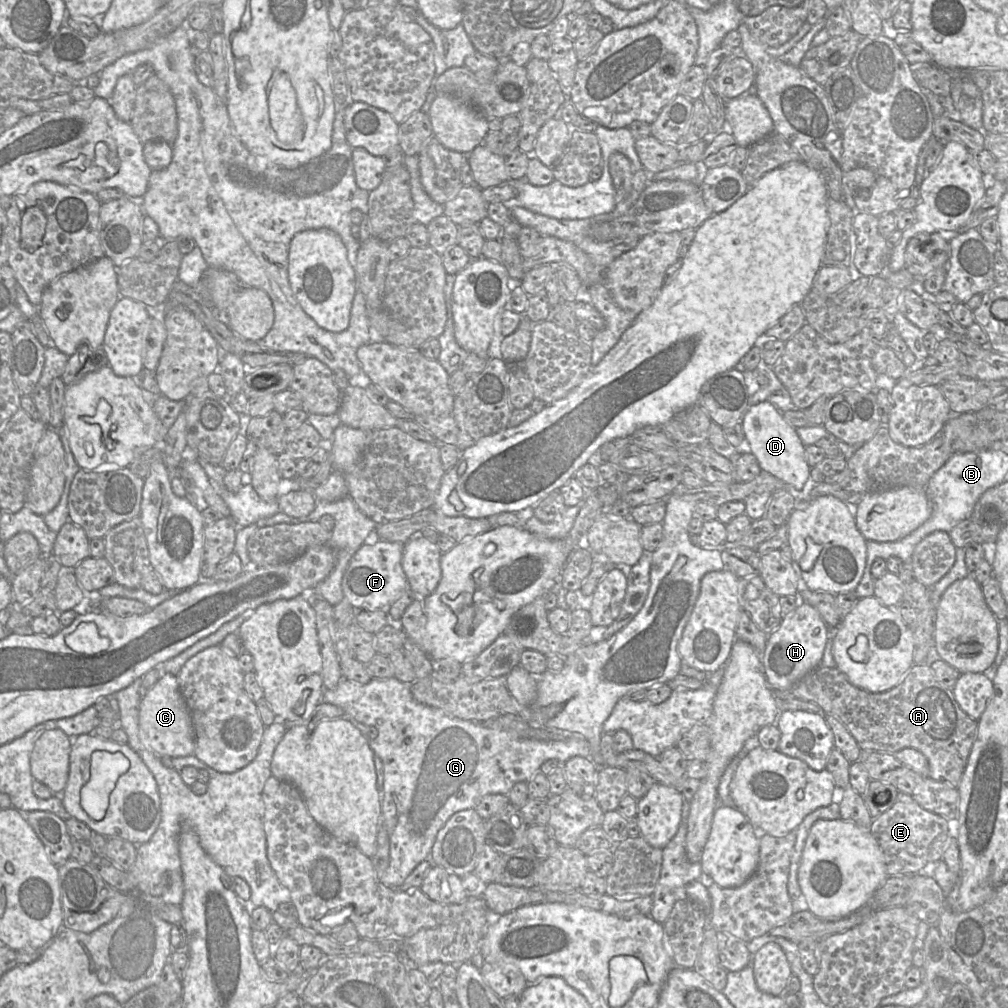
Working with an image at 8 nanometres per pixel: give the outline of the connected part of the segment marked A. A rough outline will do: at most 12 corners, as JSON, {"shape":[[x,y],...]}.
{"shape":[[930,665],[871,693],[837,667],[793,697],[837,717],[860,749],[914,748],[960,784],[978,721]]}

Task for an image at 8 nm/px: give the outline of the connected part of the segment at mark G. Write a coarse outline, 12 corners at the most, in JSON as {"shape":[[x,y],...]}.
{"shape":[[342,678],[323,703],[378,730],[380,881],[401,887],[437,833],[582,735],[519,738],[413,698]]}

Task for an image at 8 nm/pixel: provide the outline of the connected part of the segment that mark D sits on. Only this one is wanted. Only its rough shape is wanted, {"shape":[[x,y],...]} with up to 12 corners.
{"shape":[[768,401],[743,416],[744,452],[796,495],[810,479],[805,446]]}

